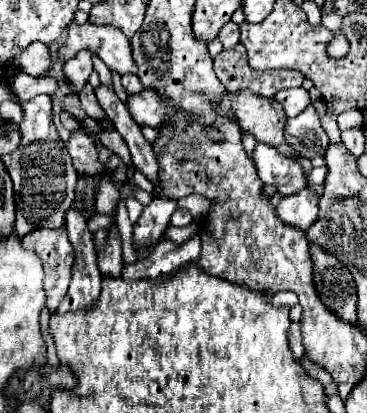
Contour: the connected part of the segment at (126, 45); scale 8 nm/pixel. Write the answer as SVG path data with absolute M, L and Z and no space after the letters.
M72 22L68 28L66 46L62 46L60 50L60 58L68 60L82 48L98 52L98 56L106 62L106 66L110 70L116 70L118 74L126 72L136 74L136 62L132 60L130 42L118 28L94 26L90 22L78 26Z

